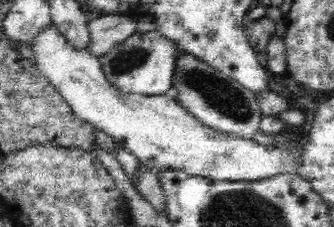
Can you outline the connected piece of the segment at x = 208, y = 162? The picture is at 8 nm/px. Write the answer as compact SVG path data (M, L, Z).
M53 21L41 27L41 31L28 42L33 52L32 62L71 109L97 130L110 135L119 147L132 153L154 174L159 169L171 168L213 181L257 181L295 172L299 167L300 149L280 150L213 129L177 103L173 88L156 96L117 90L105 78L98 57L89 50L75 49Z

